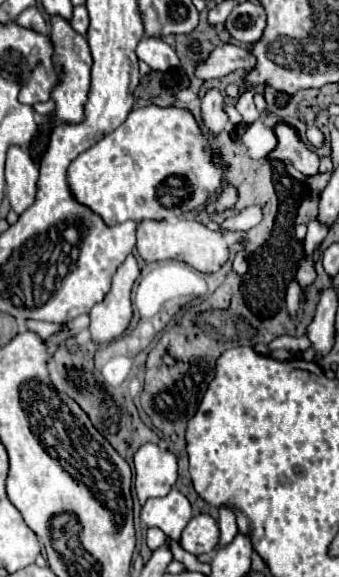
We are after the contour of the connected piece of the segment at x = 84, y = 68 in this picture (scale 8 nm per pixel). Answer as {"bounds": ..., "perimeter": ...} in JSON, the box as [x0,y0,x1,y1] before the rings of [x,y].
{"bounds":[49,17,93,123],"perimeter":[[[49,17],[51,21],[51,39],[55,43],[55,67],[59,71],[61,83],[55,87],[51,99],[55,101],[55,121],[57,123],[81,123],[85,119],[85,99],[89,95],[89,83],[91,83],[91,65],[93,57],[89,55],[89,43],[83,35],[77,35],[77,31],[71,29],[67,21],[61,17]]]}

